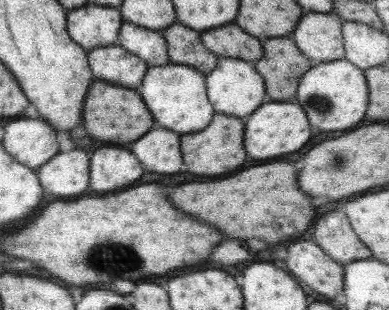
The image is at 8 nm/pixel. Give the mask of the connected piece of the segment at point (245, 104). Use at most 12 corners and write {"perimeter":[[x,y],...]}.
{"perimeter":[[218,57],[205,90],[215,113],[250,115],[267,97],[262,76]]}

